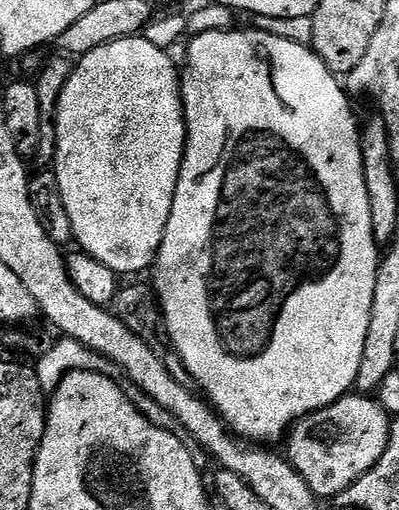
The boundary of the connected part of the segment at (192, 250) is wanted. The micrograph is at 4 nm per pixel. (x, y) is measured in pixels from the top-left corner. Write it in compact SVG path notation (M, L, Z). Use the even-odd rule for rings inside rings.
M232 27L221 31L205 31L201 35L190 38L187 47L187 63L181 69L183 114L187 120L187 149L183 152L183 162L181 163L181 171L177 179L177 191L173 199L173 211L169 215L169 223L165 227L165 235L159 248L159 254L155 257L153 288L158 296L159 305L163 308L163 318L167 324L167 336L170 344L181 355L181 359L187 368L188 378L200 385L198 388L205 394L206 400L210 402L215 412L223 418L227 428L236 437L248 443L271 443L267 441L280 440L279 442L282 442L288 436L291 426L305 415L316 413L318 409L329 407L335 401L348 396L355 389L357 367L361 367L361 351L365 351L365 334L369 332L369 315L373 307L373 291L377 287L381 249L380 246L375 244L373 219L369 215L369 191L365 191L365 171L363 170L361 147L359 146L360 126L357 121L355 125L355 113L351 110L350 103L347 102L348 94L345 92L340 78L336 74L331 73L329 67L325 67L325 63L316 55L315 50L306 44L303 44L304 46L298 45L297 42L290 41L287 37L278 37L275 33L266 33L263 29L239 28Z

